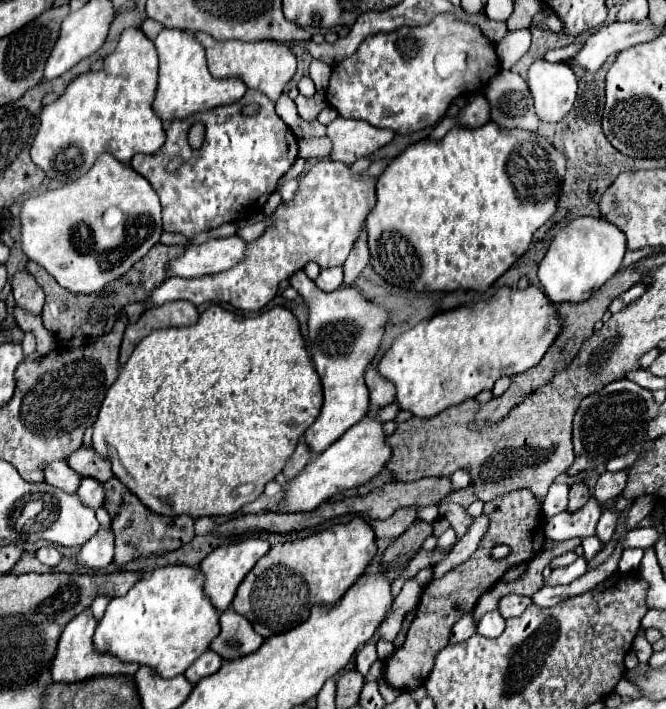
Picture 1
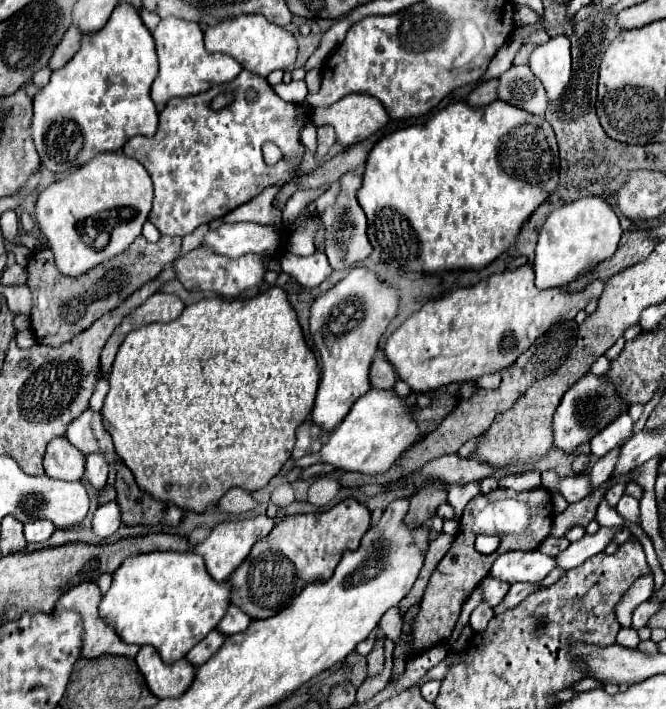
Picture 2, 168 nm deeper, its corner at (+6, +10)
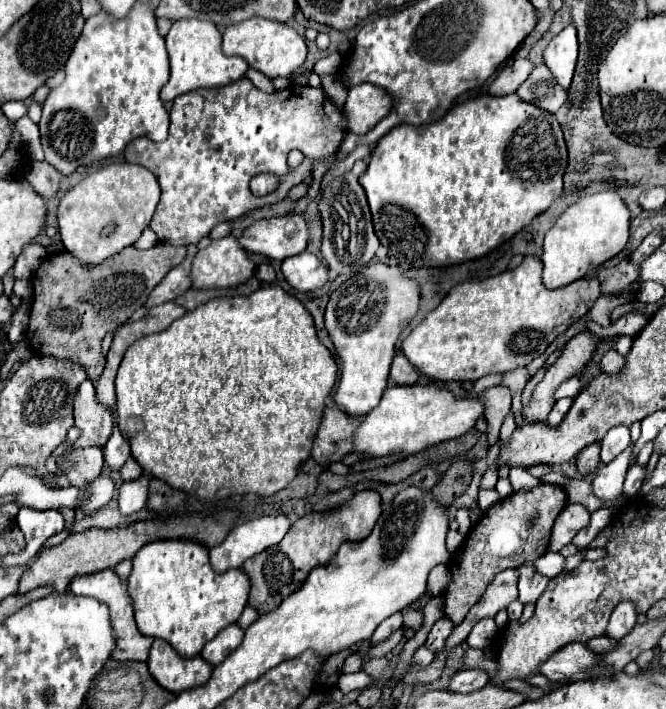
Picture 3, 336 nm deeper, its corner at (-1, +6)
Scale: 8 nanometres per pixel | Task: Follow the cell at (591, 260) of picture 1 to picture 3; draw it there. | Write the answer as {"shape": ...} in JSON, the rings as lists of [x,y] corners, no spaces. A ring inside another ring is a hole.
{"shape":[[[610,191],[584,197],[574,205],[570,205],[558,217],[558,221],[546,233],[546,239],[544,239],[544,255],[542,255],[544,287],[546,289],[566,287],[572,281],[586,277],[586,273],[592,267],[598,267],[604,261],[616,257],[628,241],[628,229],[630,229],[628,207],[618,195]]]}

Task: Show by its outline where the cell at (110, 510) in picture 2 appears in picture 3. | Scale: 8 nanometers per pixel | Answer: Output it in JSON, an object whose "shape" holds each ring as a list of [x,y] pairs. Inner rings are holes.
{"shape":[[[142,475],[136,481],[122,483],[122,487],[118,489],[118,509],[122,515],[132,515],[144,507],[148,479],[148,475]]]}

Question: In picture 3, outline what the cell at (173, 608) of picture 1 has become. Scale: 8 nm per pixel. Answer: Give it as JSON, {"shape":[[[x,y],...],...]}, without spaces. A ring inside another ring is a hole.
{"shape":[[[154,541],[144,545],[132,559],[132,573],[128,577],[128,595],[132,599],[136,625],[142,635],[168,641],[180,657],[194,657],[202,651],[204,643],[214,639],[220,629],[236,623],[242,609],[248,603],[250,581],[240,569],[226,571],[222,575],[214,573],[208,561],[208,549],[194,545],[194,541]]]}

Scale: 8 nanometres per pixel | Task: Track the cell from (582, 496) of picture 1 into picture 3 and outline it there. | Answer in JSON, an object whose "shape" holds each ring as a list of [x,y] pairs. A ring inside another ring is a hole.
{"shape":[[[600,443],[598,445],[588,445],[586,449],[582,449],[582,453],[576,457],[576,461],[578,461],[578,471],[582,475],[594,473],[598,463],[600,463]]]}

